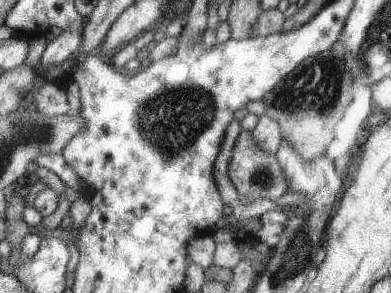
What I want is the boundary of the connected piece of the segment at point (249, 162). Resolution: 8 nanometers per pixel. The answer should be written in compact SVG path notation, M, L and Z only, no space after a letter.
M242 129L234 144L233 153L228 168L228 177L236 187L237 196L242 203L254 204L258 198L276 201L289 192L291 186L286 176L283 176L282 171L278 169L277 154L263 149L251 131Z

